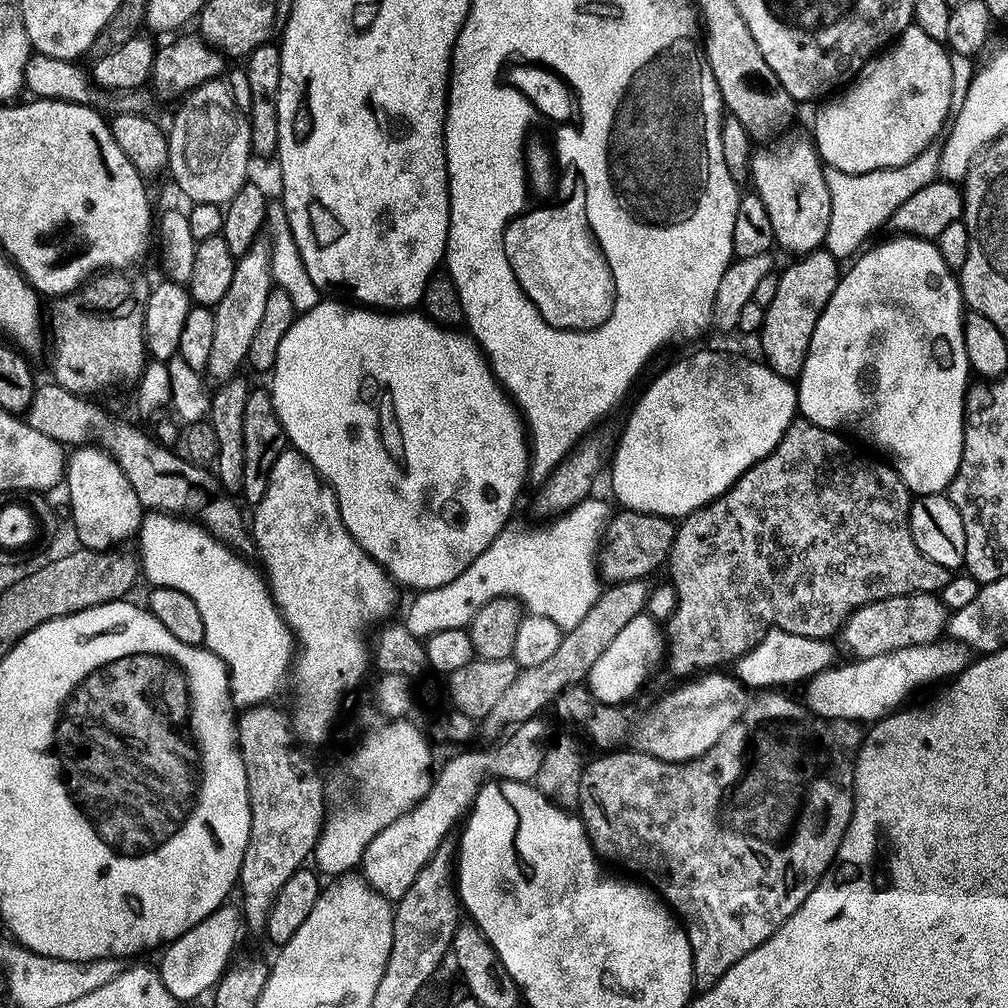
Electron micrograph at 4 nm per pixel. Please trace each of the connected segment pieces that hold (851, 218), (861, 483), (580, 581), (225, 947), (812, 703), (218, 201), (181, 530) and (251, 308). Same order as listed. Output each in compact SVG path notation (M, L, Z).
M929 146L908 163L900 167L883 168L880 171L852 173L827 167L824 172L830 191L830 225L824 239L824 250L837 260L851 259L864 240L902 206L911 194L937 179L940 168L940 150Z
M797 418L782 434L778 446L766 458L750 466L735 480L728 491L723 492L716 500L703 504L696 512L690 513L679 521L674 546L666 561L666 572L669 572L670 583L678 594L678 606L674 614L666 622L666 665L676 676L696 678L713 670L723 669L723 664L731 665L746 655L765 636L771 628L786 630L790 634L810 636L813 638L830 638L839 633L848 615L862 606L875 600L885 600L891 596L909 596L915 592L939 594L951 582L953 573L946 566L938 566L938 562L930 562L914 546L914 538L910 534L910 506L913 493L902 482L902 478L894 474L891 463L871 464L868 460L860 460L860 456L847 444L841 433L811 424L809 420Z
M596 499L578 502L569 512L544 522L541 528L505 526L492 545L446 586L417 591L402 617L403 626L419 638L433 636L438 630L467 629L478 609L499 596L519 600L531 615L548 618L561 630L577 626L602 591L598 553L610 511L606 501Z
M217 905L202 922L196 923L161 951L163 954L158 971L164 986L178 1002L192 1000L215 987L233 959L232 952L241 924L242 918L237 907Z
M957 642L947 643L919 644L878 654L874 658L859 659L856 665L852 664L849 668L837 667L819 678L807 681L808 693L805 694L803 703L829 722L883 720L885 716L903 709L909 703L908 695L911 692L916 692L927 684L936 684L939 680L951 681L969 667L969 649Z
M223 79L208 80L192 89L179 101L180 109L173 114L172 125L166 128L166 172L193 205L226 206L250 180L248 159L254 156L252 125L238 107L231 87L224 83Z
M155 510L149 511L140 524L140 531L138 533L138 541L139 540L140 552L138 551L138 556L142 561L143 579L148 579L150 582L149 585L155 587L173 587L174 590L180 590L184 594L188 594L197 604L198 610L201 611L202 622L204 622L205 636L203 643L205 647L208 647L212 653L227 665L233 701L242 708L257 707L273 701L273 697L281 692L284 680L286 684L291 669L291 661L294 656L294 637L292 632L289 631L285 621L281 618L279 609L273 603L271 593L268 591L265 579L261 576L261 573L257 569L255 571L248 563L239 560L241 557L223 542L216 540L208 529L201 526L199 523L193 522L191 519L181 518L176 514L158 512Z
M258 238L256 239L252 245L250 246L250 250L246 250L246 254L242 257L239 257L236 261L236 265L234 266L234 278L230 278L230 286L226 289L226 295L222 297L222 302L218 302L212 308L212 313L214 314L214 343L212 343L210 349L210 362L208 363L208 367L206 369L207 375L212 375L216 382L223 382L235 375L240 370L239 366L241 366L247 361L248 351L250 350L250 342L254 342L254 334L258 331L258 322L262 322L262 313L266 310L266 298L270 293L272 293L272 289L274 287L272 282L272 271L269 270L270 266L270 250L272 249L271 243L267 239Z

